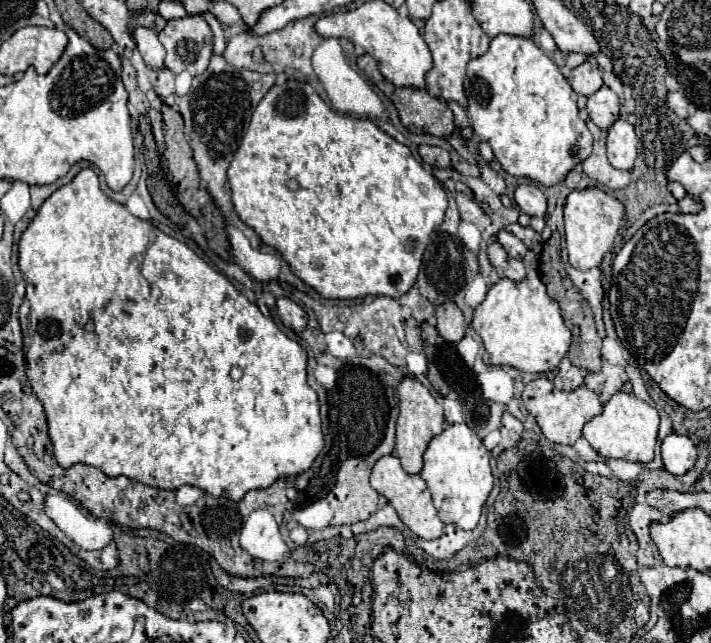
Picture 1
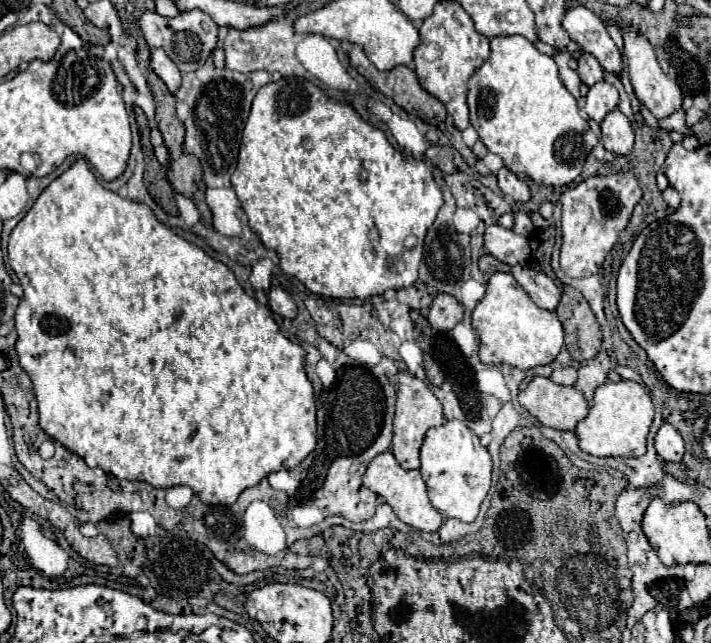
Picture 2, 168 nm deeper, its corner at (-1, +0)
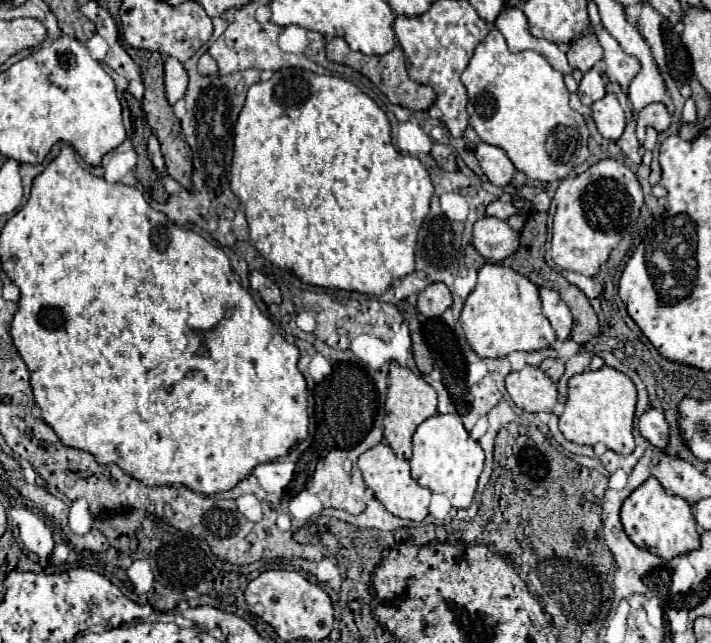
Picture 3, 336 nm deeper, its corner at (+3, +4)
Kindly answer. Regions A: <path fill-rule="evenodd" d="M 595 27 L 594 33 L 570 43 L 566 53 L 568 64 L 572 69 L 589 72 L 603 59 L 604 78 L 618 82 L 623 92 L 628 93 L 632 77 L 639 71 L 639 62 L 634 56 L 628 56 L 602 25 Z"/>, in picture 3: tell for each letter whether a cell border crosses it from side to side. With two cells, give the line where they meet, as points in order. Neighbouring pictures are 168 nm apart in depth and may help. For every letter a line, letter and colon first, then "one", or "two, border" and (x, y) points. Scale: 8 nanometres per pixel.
A: two, border (594, 32), (595, 39), (602, 50), (603, 58)

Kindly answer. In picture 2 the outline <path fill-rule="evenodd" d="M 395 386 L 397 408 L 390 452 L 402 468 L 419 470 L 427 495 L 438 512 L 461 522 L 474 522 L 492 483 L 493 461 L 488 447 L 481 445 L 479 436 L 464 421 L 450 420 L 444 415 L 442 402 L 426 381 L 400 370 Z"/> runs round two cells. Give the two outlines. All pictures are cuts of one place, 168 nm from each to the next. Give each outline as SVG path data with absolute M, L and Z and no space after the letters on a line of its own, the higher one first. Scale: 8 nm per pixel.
M397 371L395 386L397 408L393 420L393 443L390 446L390 452L402 468L415 470L420 468L420 449L425 433L431 428L441 426L447 416L444 415L442 402L436 397L433 388L409 371Z
M450 420L427 430L420 449L420 468L427 495L442 515L471 523L480 514L481 503L491 487L493 461L488 447L479 442L479 436L469 429L464 421Z

